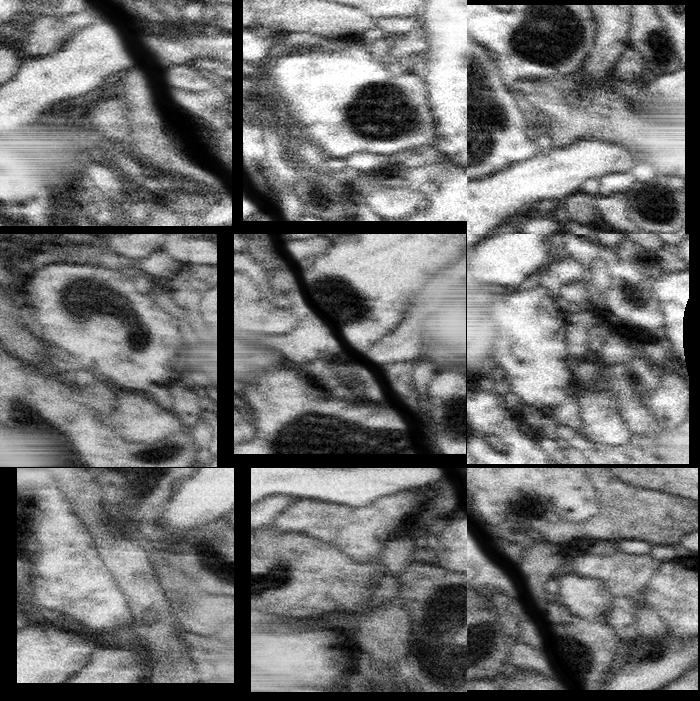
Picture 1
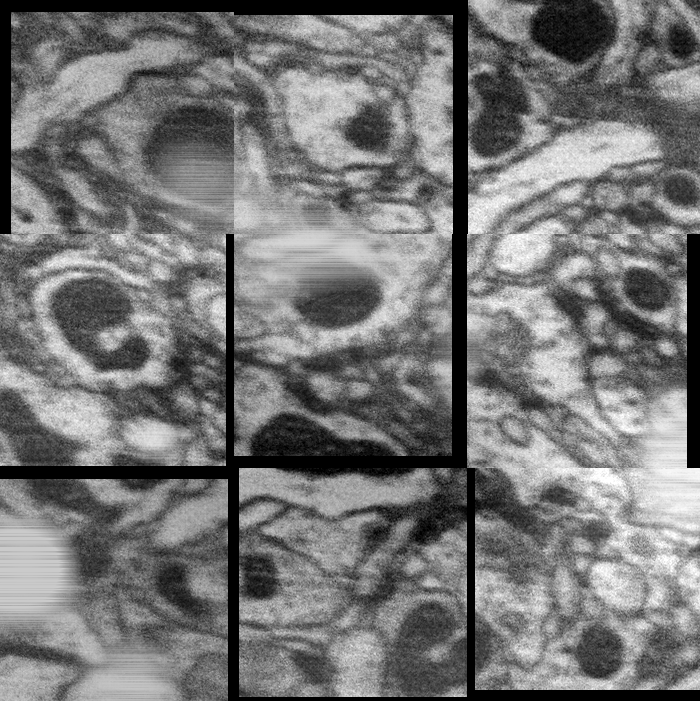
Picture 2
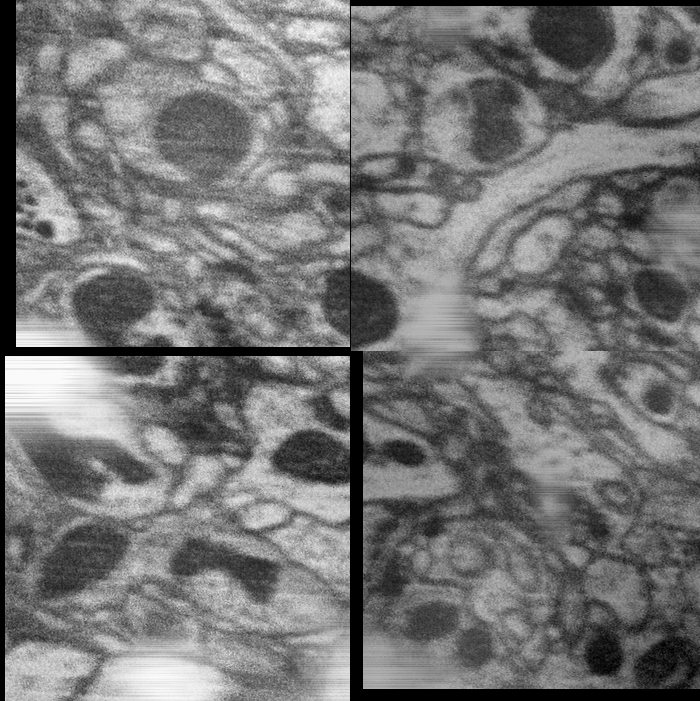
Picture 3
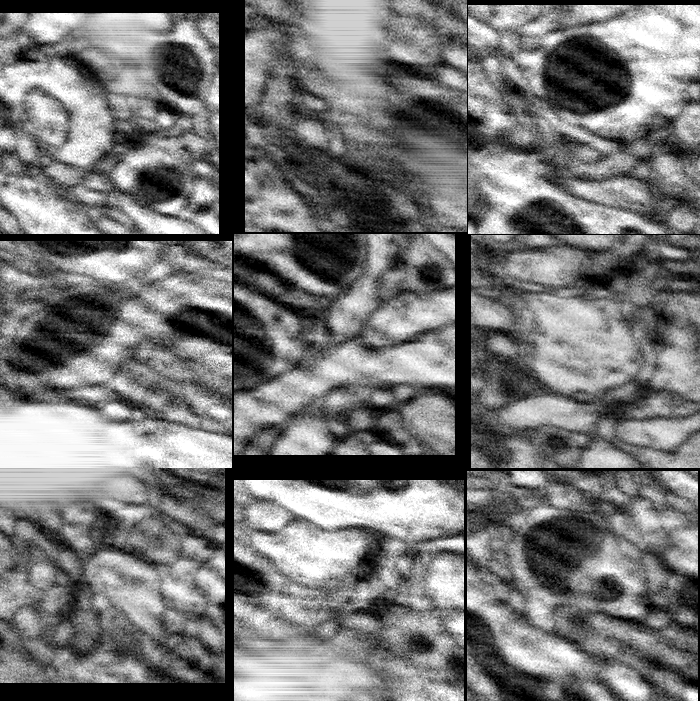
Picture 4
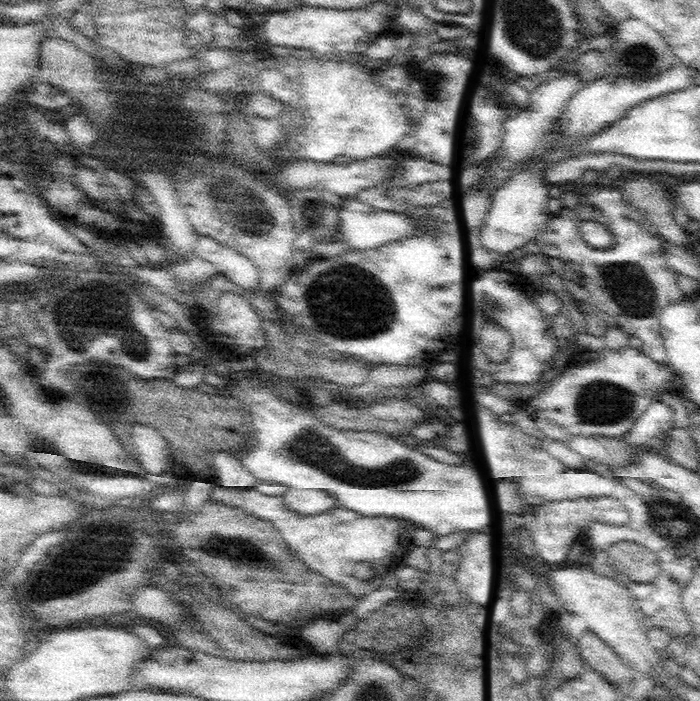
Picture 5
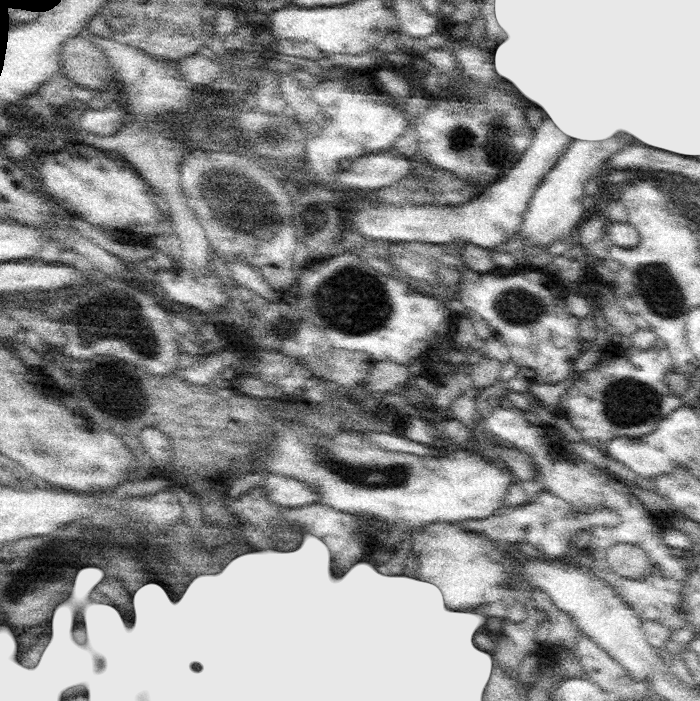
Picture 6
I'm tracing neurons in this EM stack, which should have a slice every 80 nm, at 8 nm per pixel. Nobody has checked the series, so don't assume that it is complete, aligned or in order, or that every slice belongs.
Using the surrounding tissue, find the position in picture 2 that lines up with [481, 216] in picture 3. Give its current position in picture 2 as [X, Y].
[481, 211]

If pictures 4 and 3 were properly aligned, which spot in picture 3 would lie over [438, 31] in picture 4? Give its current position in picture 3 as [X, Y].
[210, 29]

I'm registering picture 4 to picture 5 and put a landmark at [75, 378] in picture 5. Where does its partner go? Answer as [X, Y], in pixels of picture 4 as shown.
[550, 615]

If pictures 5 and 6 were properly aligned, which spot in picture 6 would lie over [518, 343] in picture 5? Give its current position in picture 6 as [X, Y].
[554, 344]

